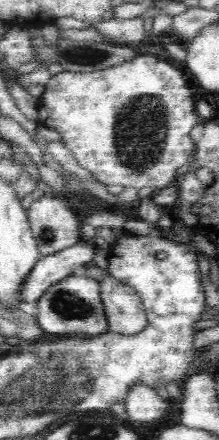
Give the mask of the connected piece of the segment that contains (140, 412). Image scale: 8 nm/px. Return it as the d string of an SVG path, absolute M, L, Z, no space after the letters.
M136 385L127 394L124 406L130 421L135 424L135 422L149 422L162 418L165 416L168 402L162 400L155 390L145 385Z

